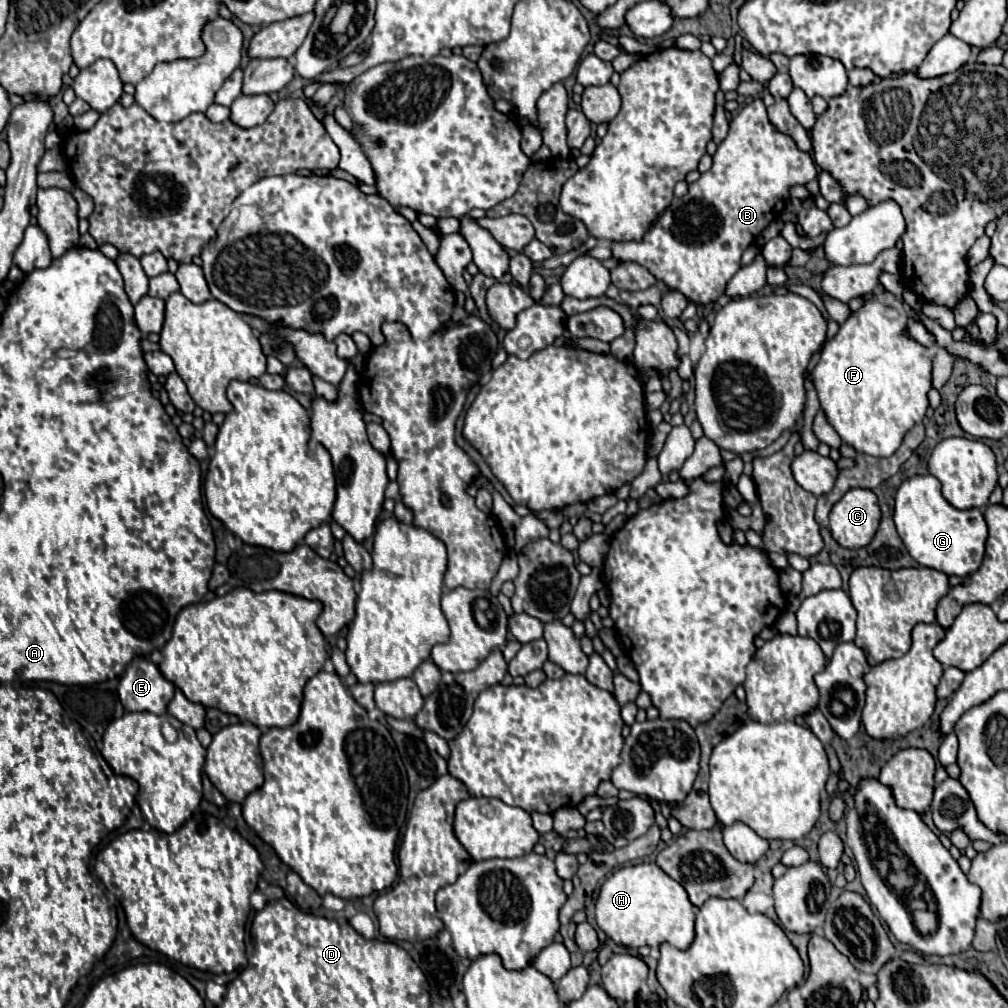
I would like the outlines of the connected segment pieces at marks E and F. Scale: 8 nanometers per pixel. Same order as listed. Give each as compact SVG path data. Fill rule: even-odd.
M136 657L118 683L118 697L126 711L166 713L174 685L160 675L160 669L146 657Z
M878 287L872 297L840 325L838 333L822 349L820 361L812 371L814 387L828 421L834 425L844 443L872 457L890 457L900 447L904 435L916 423L922 423L928 409L928 391L932 389L932 357L924 345L908 337L906 325L908 311L902 299L886 289L880 291Z

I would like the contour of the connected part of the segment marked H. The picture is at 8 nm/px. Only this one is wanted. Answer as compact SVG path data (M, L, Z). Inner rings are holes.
M656 863L626 865L614 871L600 887L596 923L616 945L632 949L642 945L658 947L664 941L678 949L686 949L694 941L694 905L686 889L668 877Z

